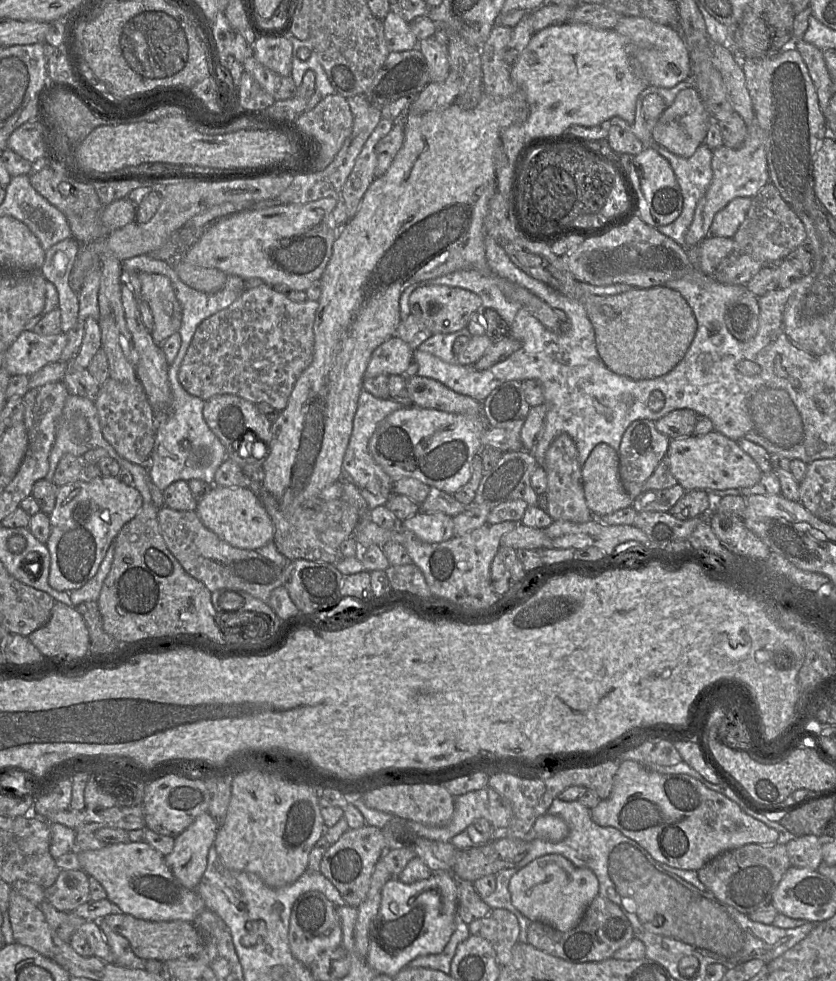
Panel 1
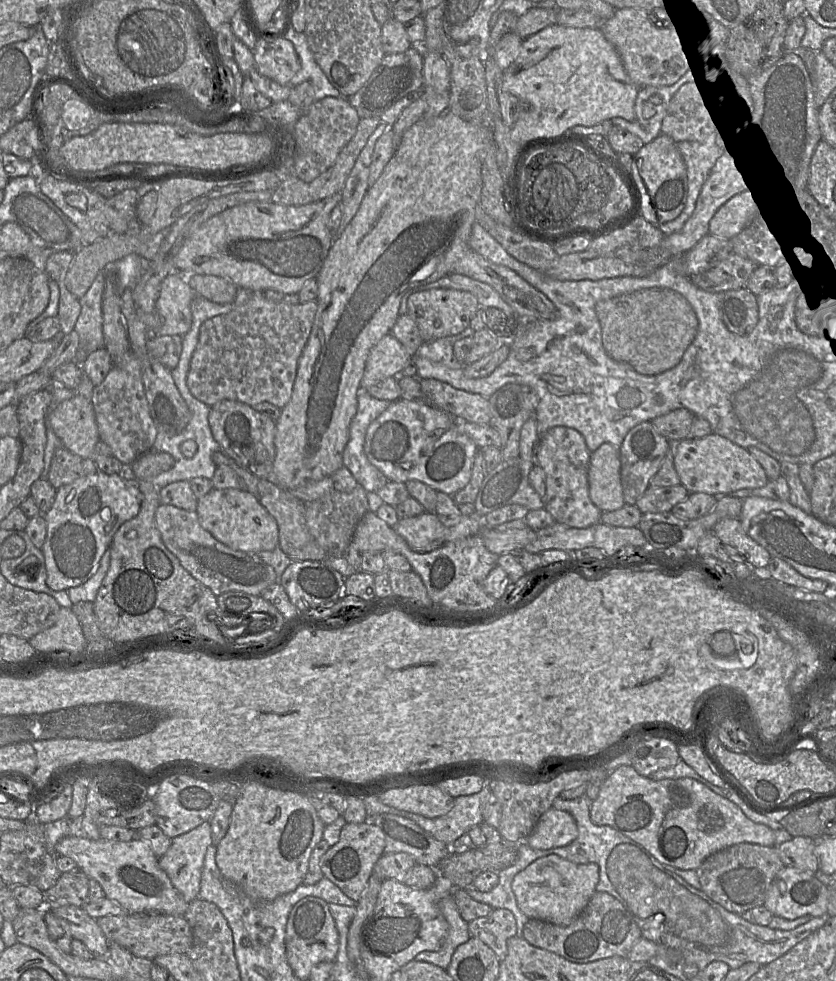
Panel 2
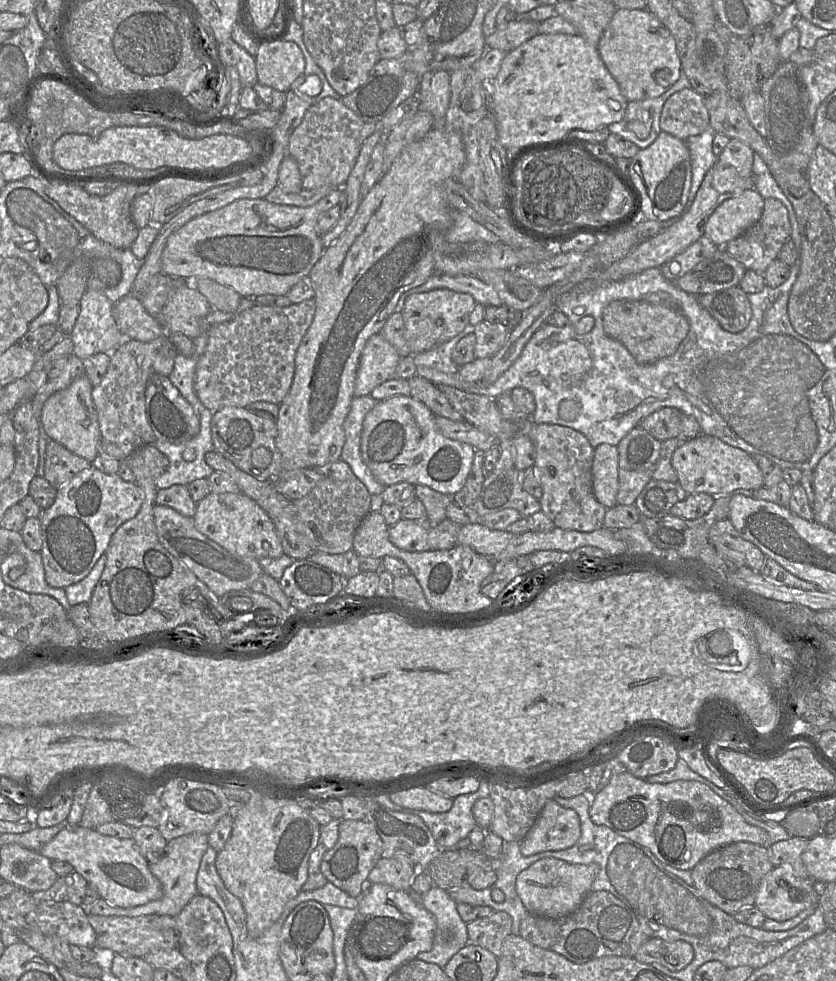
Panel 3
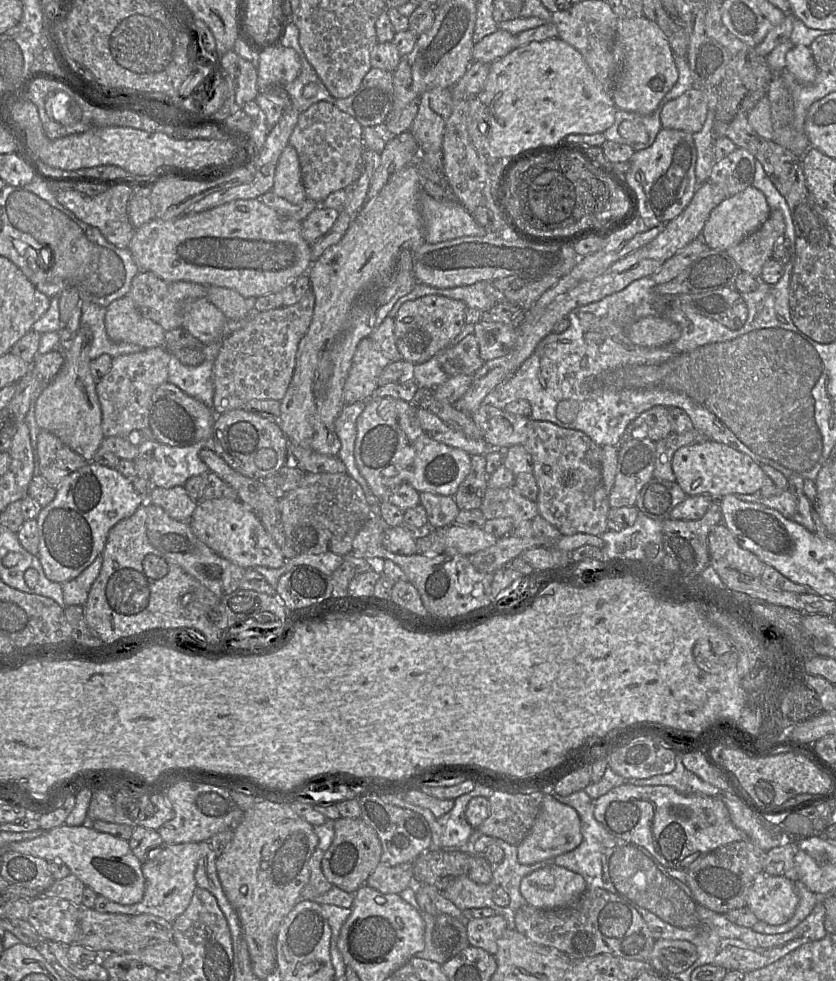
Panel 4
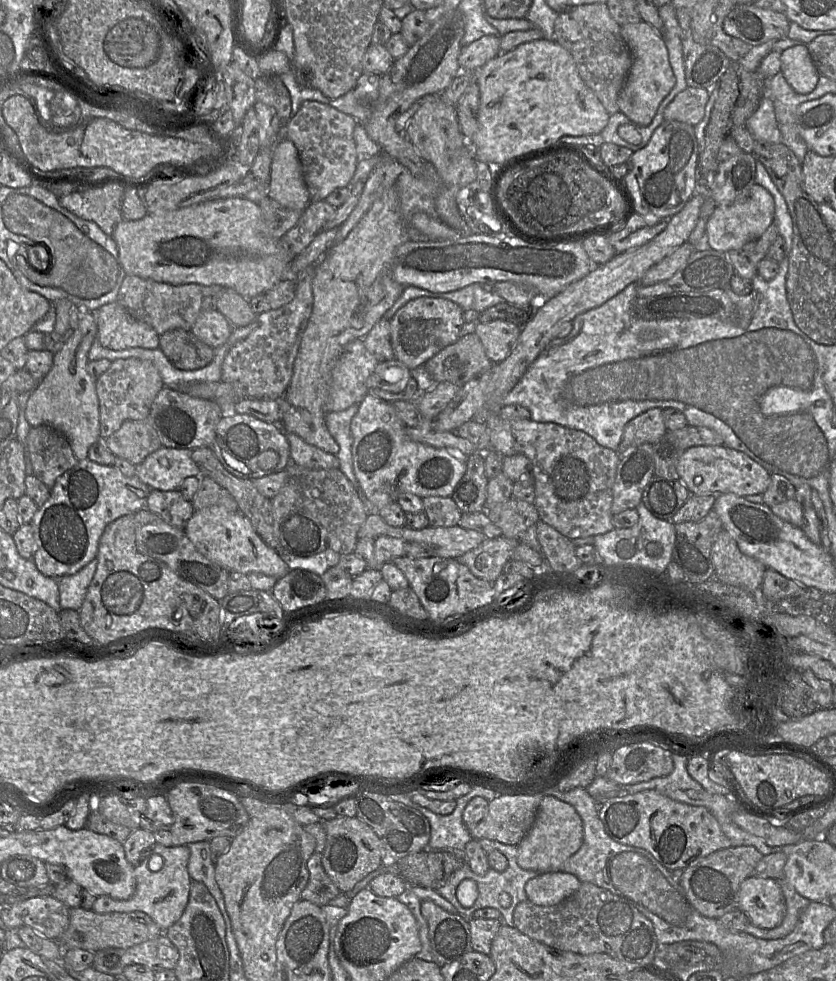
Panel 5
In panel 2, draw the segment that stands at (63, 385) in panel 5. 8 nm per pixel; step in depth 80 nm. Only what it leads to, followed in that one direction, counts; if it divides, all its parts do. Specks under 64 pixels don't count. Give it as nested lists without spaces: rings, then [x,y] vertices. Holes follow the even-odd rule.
[[[82,395],[65,400],[56,407],[51,407],[47,420],[55,435],[62,441],[62,446],[83,458],[92,459],[94,447],[100,439],[94,408],[90,400]]]

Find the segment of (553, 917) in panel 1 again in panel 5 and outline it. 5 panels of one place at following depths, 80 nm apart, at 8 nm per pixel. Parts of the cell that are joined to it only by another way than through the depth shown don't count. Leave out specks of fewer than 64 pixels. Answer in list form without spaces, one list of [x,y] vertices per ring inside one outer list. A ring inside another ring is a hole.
[[[555,871],[537,875],[525,884],[530,902],[539,906],[552,906],[574,894],[582,882],[573,874]]]

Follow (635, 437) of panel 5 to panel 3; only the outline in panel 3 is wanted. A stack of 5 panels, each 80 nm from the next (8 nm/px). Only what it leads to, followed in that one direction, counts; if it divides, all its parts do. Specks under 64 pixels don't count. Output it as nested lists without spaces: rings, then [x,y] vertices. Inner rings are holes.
[[[663,407],[642,419],[638,426],[663,442],[680,435],[682,415],[675,407]]]

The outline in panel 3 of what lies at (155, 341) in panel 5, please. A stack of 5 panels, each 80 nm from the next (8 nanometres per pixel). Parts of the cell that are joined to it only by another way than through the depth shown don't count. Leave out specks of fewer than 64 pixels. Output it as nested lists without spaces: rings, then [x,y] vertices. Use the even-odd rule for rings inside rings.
[[[132,293],[114,303],[113,316],[120,332],[129,339],[150,342],[166,333],[160,321],[149,314],[140,300]]]

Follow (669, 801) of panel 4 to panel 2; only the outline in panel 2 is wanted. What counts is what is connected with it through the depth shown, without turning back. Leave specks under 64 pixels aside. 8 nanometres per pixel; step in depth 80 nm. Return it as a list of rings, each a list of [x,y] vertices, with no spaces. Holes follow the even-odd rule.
[[[632,765],[619,766],[602,783],[598,797],[590,805],[590,819],[597,826],[610,826],[626,837],[639,843],[646,850],[648,850],[660,863],[670,865],[681,870],[696,870],[707,857],[735,844],[751,843],[761,846],[774,846],[775,844],[775,834],[771,828],[764,824],[753,822],[741,811],[741,809],[736,804],[714,793],[711,789],[699,781],[692,778],[654,780],[651,777],[645,777],[638,774]]]

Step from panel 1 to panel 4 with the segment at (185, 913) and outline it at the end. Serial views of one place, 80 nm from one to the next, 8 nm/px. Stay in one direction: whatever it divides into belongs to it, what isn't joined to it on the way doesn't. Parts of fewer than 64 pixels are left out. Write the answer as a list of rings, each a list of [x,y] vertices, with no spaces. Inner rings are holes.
[[[90,823],[80,826],[52,828],[34,839],[12,842],[5,849],[40,857],[46,861],[62,861],[72,874],[87,887],[113,902],[132,905],[140,902],[145,892],[145,877],[142,862],[131,851],[129,841],[111,834],[99,832]]]

